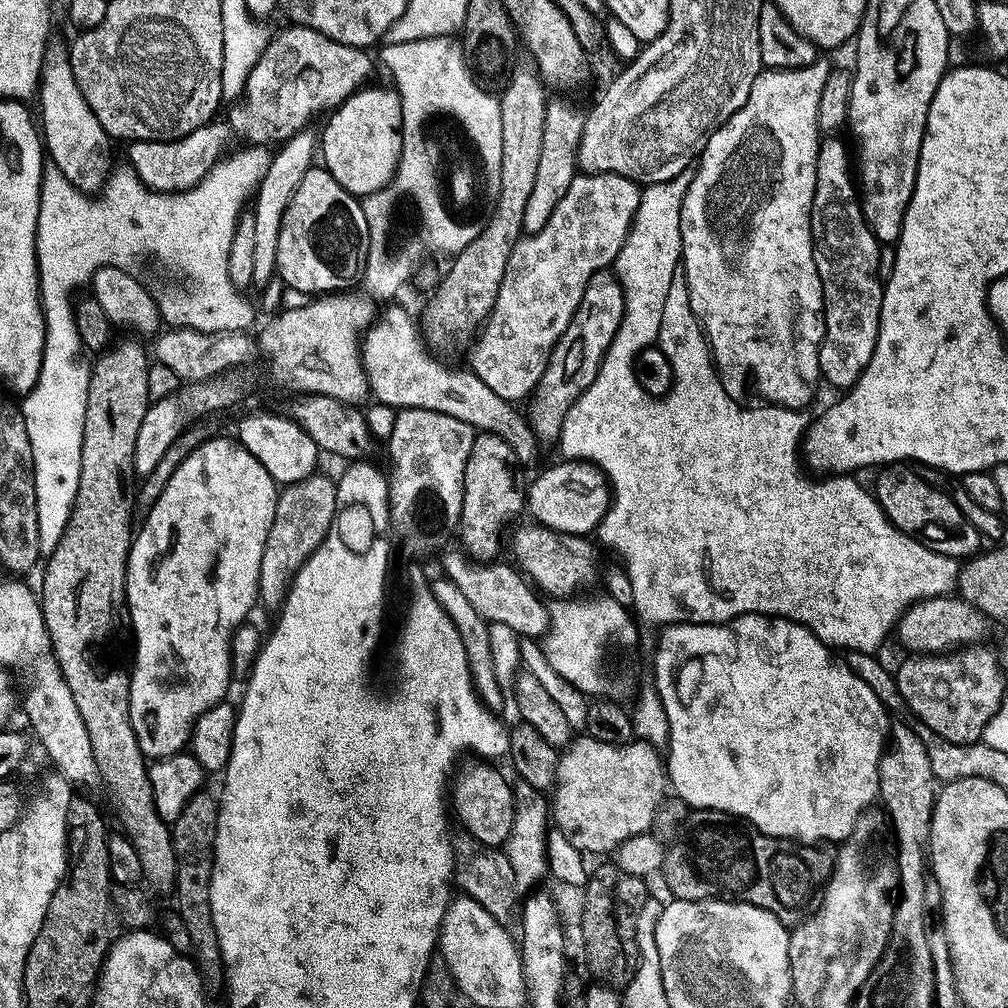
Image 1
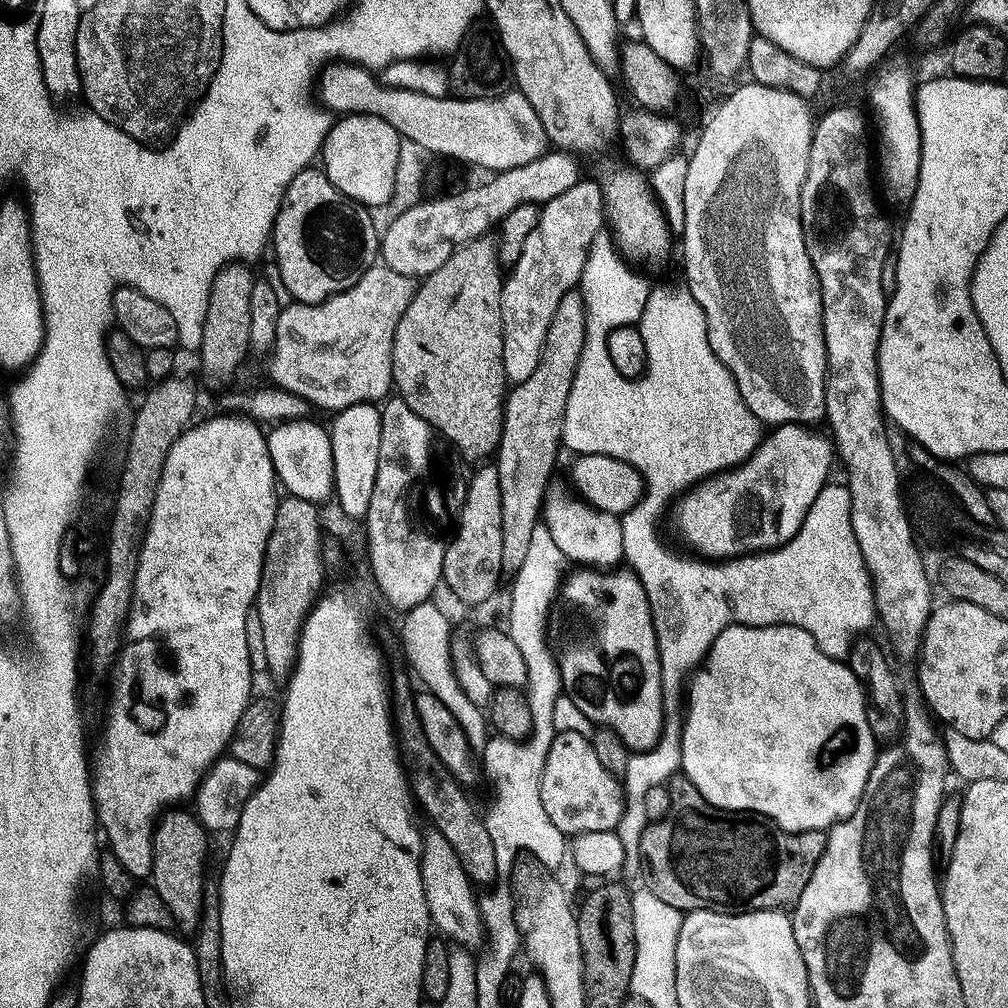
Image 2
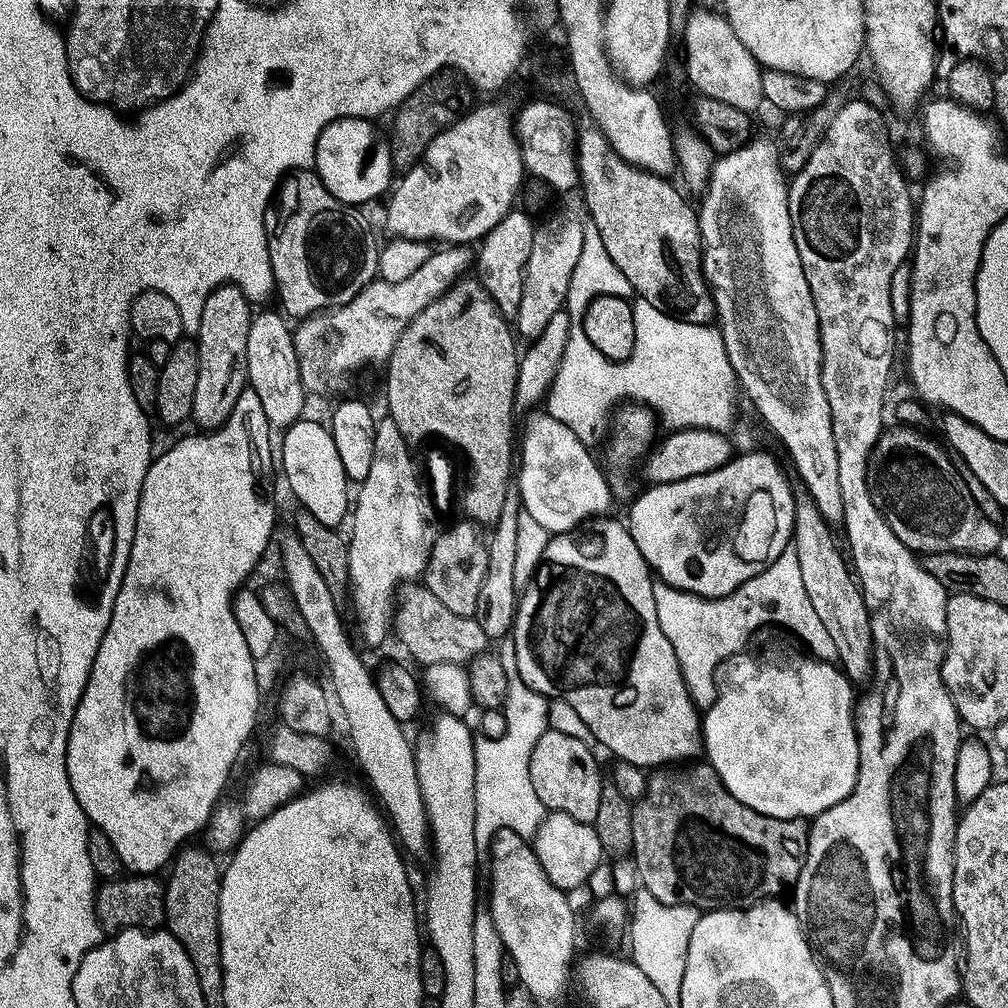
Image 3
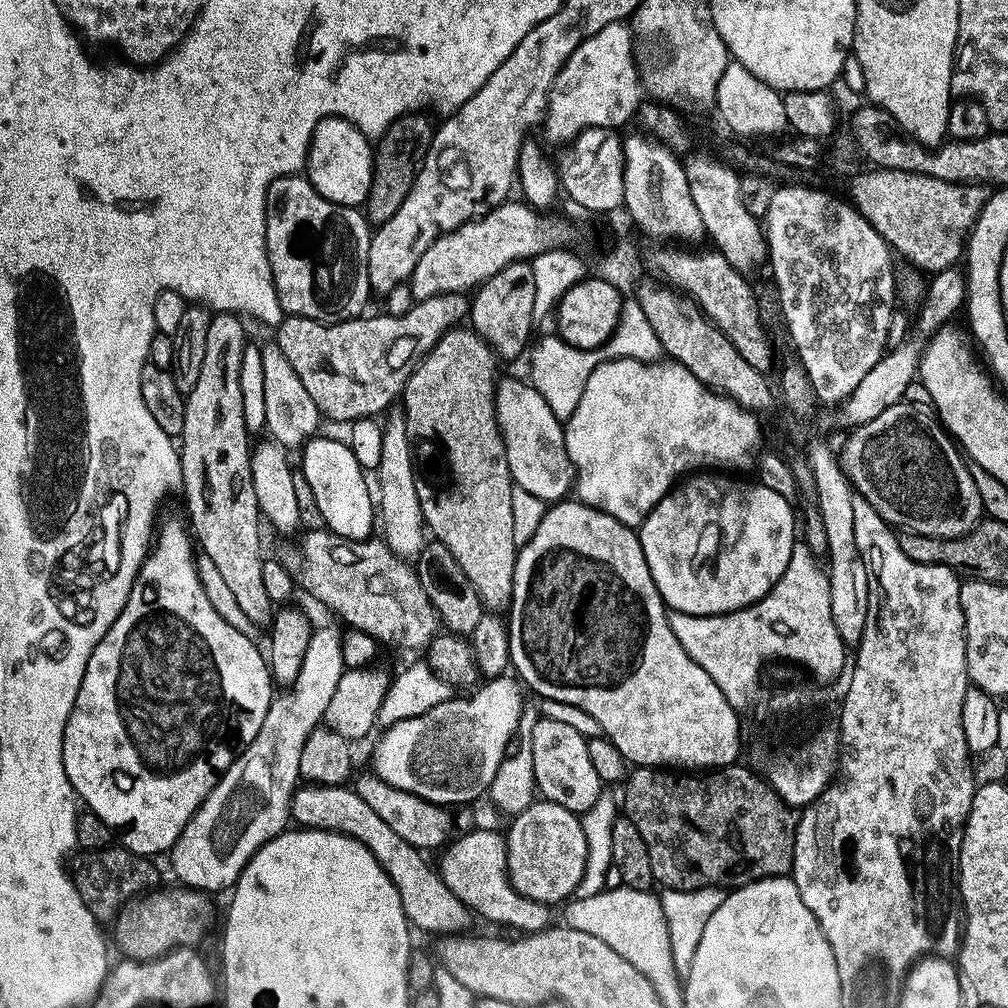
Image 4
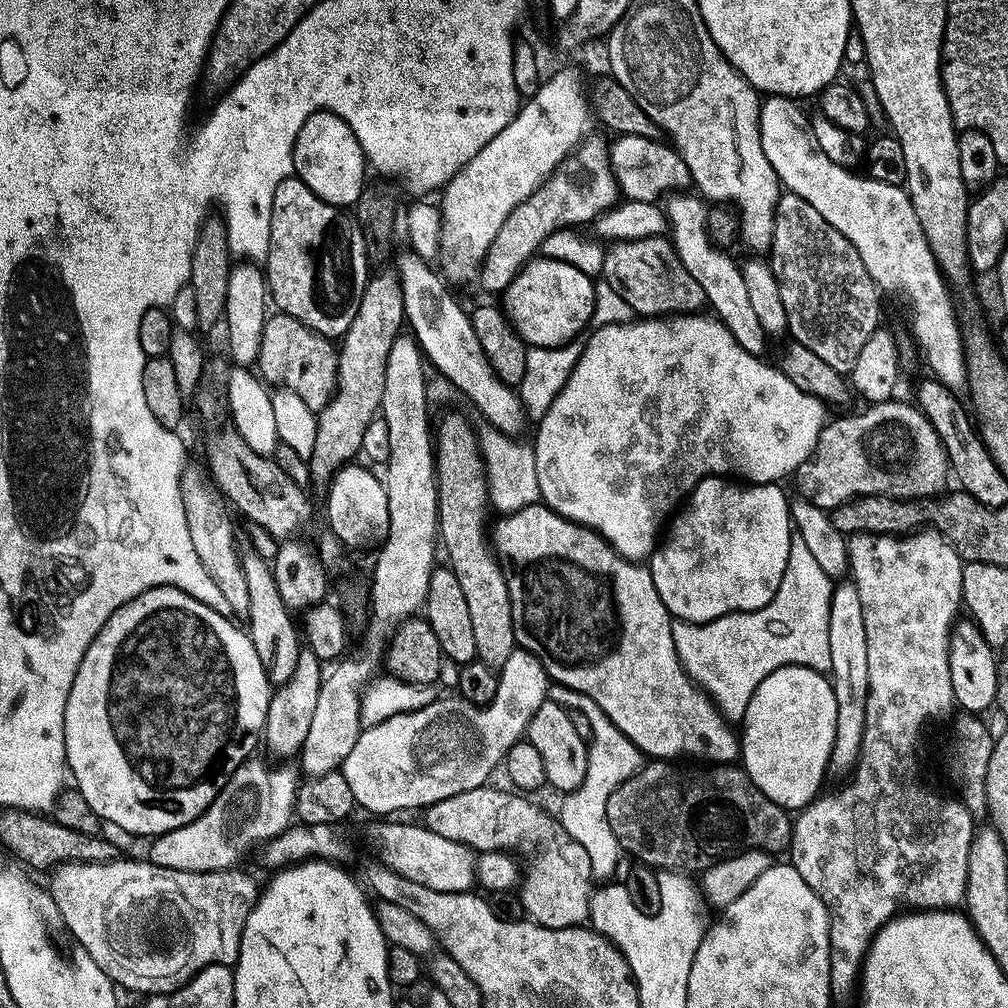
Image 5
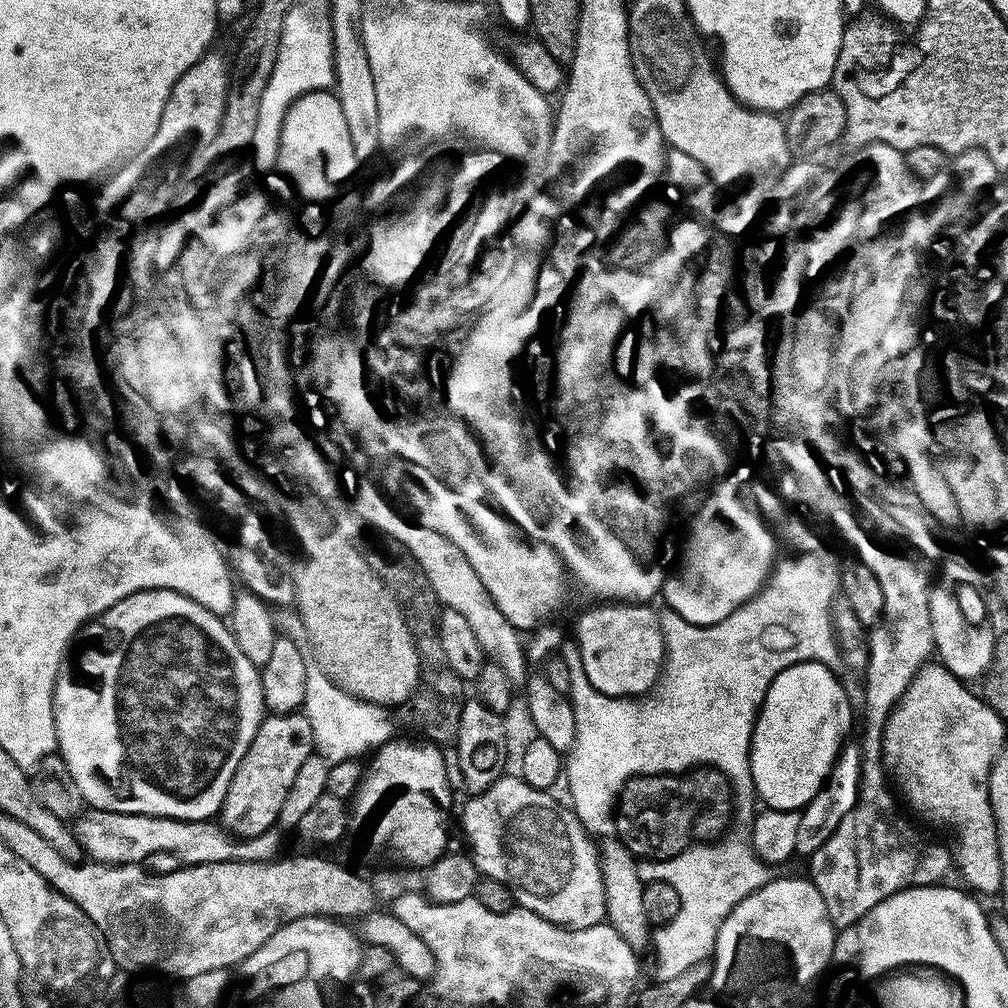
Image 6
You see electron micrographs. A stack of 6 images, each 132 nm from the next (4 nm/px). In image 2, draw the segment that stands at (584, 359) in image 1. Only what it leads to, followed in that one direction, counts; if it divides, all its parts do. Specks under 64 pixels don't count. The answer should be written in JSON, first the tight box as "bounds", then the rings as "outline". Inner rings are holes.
{"bounds":[494,290,587,574],"outline":[[[573,290],[562,294],[562,302],[558,302],[558,310],[554,310],[554,318],[550,318],[550,330],[546,330],[546,342],[542,346],[542,354],[538,358],[538,367],[534,369],[534,374],[530,374],[530,378],[526,378],[526,382],[521,384],[512,384],[507,389],[504,397],[504,425],[502,426],[502,434],[500,435],[500,445],[497,446],[494,453],[494,463],[498,470],[498,484],[502,490],[502,573],[514,574],[522,566],[522,561],[526,558],[532,535],[535,528],[541,527],[542,509],[544,506],[545,496],[550,491],[548,479],[552,476],[552,471],[556,468],[556,455],[562,452],[562,426],[566,418],[566,398],[570,398],[570,386],[574,382],[574,374],[578,366],[578,358],[582,358],[582,346],[586,342],[587,330],[587,310],[584,308],[584,300],[579,291]]]}

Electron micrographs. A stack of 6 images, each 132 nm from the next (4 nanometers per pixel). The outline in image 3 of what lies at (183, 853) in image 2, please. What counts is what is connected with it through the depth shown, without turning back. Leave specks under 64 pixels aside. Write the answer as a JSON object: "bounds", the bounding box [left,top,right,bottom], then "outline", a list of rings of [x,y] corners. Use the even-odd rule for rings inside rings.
{"bounds":[164,844,224,988],"outline":[[[195,844],[185,845],[173,857],[170,876],[164,884],[165,900],[165,927],[172,936],[178,938],[178,942],[190,956],[190,962],[194,965],[195,973],[198,974],[198,984],[210,986],[213,982],[216,988],[223,987],[224,971],[221,966],[220,944],[220,894],[222,875],[220,866],[217,866],[212,858],[213,853],[205,847],[198,848]]]}

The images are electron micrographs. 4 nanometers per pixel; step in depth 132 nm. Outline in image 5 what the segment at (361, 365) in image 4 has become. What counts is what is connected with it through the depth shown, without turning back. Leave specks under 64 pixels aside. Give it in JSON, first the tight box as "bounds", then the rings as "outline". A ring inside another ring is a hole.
{"bounds":[255,134,617,414],"outline":[[[596,134],[589,135],[584,143],[545,180],[543,186],[534,194],[530,194],[530,198],[514,206],[506,222],[502,222],[502,230],[498,230],[490,250],[484,256],[478,269],[478,284],[481,284],[488,292],[503,293],[504,289],[510,286],[512,279],[520,273],[521,268],[539,253],[540,244],[545,238],[557,230],[568,230],[573,226],[580,226],[576,224],[591,225],[597,216],[607,212],[617,203],[617,200],[616,175],[612,172],[609,145],[603,144]],[[277,311],[265,319],[262,346],[258,348],[255,367],[265,385],[293,391],[312,412],[319,414],[336,393],[337,355],[337,345],[329,337],[320,336],[298,322],[298,318]]]}

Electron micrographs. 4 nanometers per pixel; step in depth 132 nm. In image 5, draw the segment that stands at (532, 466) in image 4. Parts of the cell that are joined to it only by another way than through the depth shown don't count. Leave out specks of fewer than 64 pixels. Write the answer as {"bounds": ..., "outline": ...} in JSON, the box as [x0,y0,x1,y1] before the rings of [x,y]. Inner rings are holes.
{"bounds":[396,250,528,436],"outline":[[[406,250],[400,258],[397,257],[396,273],[400,279],[403,294],[404,317],[411,332],[419,345],[425,359],[438,370],[441,377],[452,383],[455,389],[469,398],[476,406],[477,410],[489,421],[488,424],[500,432],[516,436],[528,424],[527,412],[523,408],[519,393],[509,384],[504,384],[490,367],[485,351],[482,350],[482,344],[478,341],[478,336],[474,332],[471,315],[452,299],[448,292],[445,279],[431,269],[432,266],[421,259],[416,252]]]}

